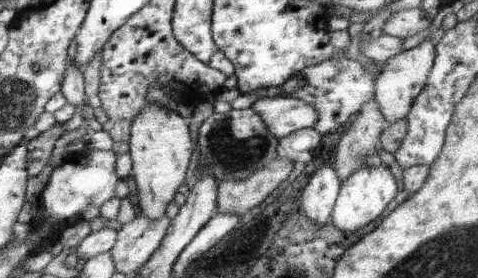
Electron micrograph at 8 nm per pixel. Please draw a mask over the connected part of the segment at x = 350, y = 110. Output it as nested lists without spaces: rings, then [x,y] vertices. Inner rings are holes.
[[[348,46],[338,49],[328,61],[322,61],[320,64],[303,68],[299,75],[299,87],[297,91],[286,93],[282,87],[269,86],[259,88],[253,93],[256,94],[256,99],[265,99],[266,97],[296,97],[305,103],[308,103],[317,112],[316,122],[312,125],[313,130],[317,130],[321,136],[327,131],[333,131],[337,127],[341,127],[341,123],[349,121],[351,115],[357,115],[365,107],[369,100],[376,97],[377,77],[380,75],[379,67],[377,70],[365,70],[365,57],[352,59],[345,56],[345,51]]]

